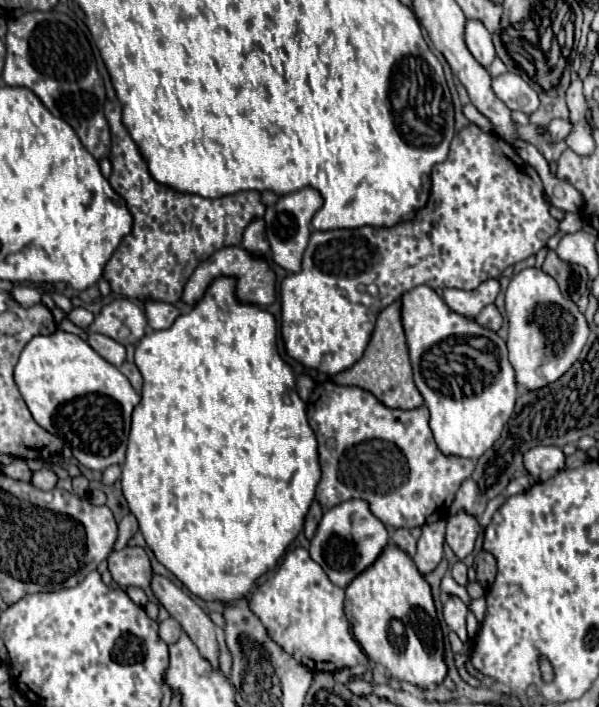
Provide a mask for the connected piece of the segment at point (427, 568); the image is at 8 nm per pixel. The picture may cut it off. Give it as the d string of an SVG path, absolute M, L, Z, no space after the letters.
M445 519L423 525L423 533L417 541L417 553L413 557L421 575L431 573L439 561L443 559L443 543L445 543Z

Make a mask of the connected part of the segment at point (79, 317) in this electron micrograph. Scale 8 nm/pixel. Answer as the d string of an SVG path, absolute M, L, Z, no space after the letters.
M73 309L67 317L69 317L77 327L83 327L83 329L87 329L87 327L93 323L93 319L95 319L87 309Z

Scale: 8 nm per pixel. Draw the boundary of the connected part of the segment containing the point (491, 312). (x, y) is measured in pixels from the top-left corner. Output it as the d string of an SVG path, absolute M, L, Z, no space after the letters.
M487 305L475 319L481 327L487 327L491 331L499 331L501 325L503 325L503 317L501 313L495 309L495 305Z

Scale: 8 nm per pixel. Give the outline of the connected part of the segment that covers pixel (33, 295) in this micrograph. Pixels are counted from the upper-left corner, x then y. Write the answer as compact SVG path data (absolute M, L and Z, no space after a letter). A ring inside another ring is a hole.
M15 285L9 293L11 293L11 297L13 297L21 307L25 307L25 309L41 303L41 293L39 293L37 289L29 287L29 285Z

